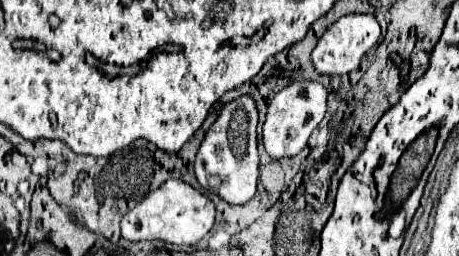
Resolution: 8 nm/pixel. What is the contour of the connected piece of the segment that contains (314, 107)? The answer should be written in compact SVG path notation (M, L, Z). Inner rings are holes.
M296 81L288 87L284 87L268 105L268 113L266 113L266 121L264 121L264 147L268 151L268 155L272 159L284 159L284 157L294 157L298 155L312 131L318 127L318 123L322 121L324 113L326 113L326 87L320 83L312 83L312 81Z

